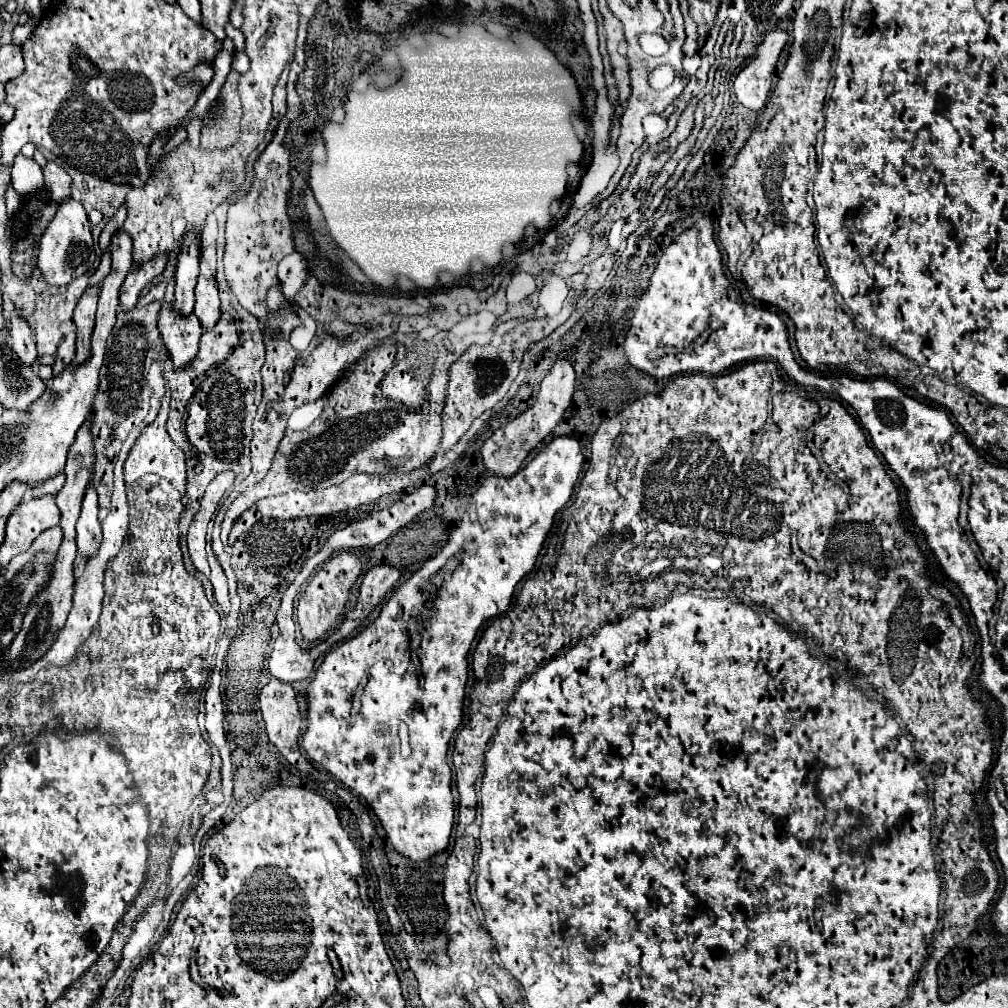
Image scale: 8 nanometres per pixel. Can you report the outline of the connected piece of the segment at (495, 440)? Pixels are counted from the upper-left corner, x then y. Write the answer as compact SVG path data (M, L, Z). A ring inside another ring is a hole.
M565 359L555 361L553 369L549 371L549 375L543 379L541 383L541 391L539 397L535 401L535 405L531 409L527 409L523 415L519 415L517 419L513 419L511 423L507 423L505 427L497 429L483 445L481 455L483 455L483 463L489 471L493 471L495 475L501 477L511 477L515 471L519 471L521 463L525 461L525 457L555 429L555 425L561 421L565 409L571 405L571 397L573 397L573 389L575 389L575 371L573 365Z

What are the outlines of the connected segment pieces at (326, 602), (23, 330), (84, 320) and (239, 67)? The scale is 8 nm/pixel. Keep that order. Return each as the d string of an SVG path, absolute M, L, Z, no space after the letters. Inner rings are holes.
M343 551L339 555L333 555L313 575L313 579L307 583L307 587L301 593L299 603L297 603L297 623L299 623L299 631L301 631L301 641L303 643L313 643L313 641L321 639L325 633L335 629L337 623L343 621L345 603L349 601L351 589L355 587L361 571L363 571L361 557L357 553Z
M19 315L9 317L9 339L11 339L11 351L21 363L35 361L35 357L37 357L35 339L33 339L29 323L23 317L19 317Z
M101 285L89 287L73 313L73 323L77 329L77 349L75 349L75 357L71 365L79 365L83 363L89 353L91 353L91 333L93 333L93 325L95 325L95 311L97 311L97 301L99 301L99 291Z
M235 51L231 68L240 74L247 72L250 68L250 61L247 55L244 52Z

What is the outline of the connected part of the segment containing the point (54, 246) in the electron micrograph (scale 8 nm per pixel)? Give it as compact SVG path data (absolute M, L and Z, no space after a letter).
M67 199L59 205L55 217L51 219L51 223L47 225L41 237L37 267L49 285L67 287L67 283L71 283L73 279L89 271L93 267L93 261L95 261L95 247L91 239L91 227L87 221L87 213L79 201Z

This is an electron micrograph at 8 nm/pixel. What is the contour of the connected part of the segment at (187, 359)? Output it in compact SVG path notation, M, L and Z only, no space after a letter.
M163 305L159 311L159 331L175 367L185 367L193 361L203 333L201 323L193 313L183 315L173 305Z

